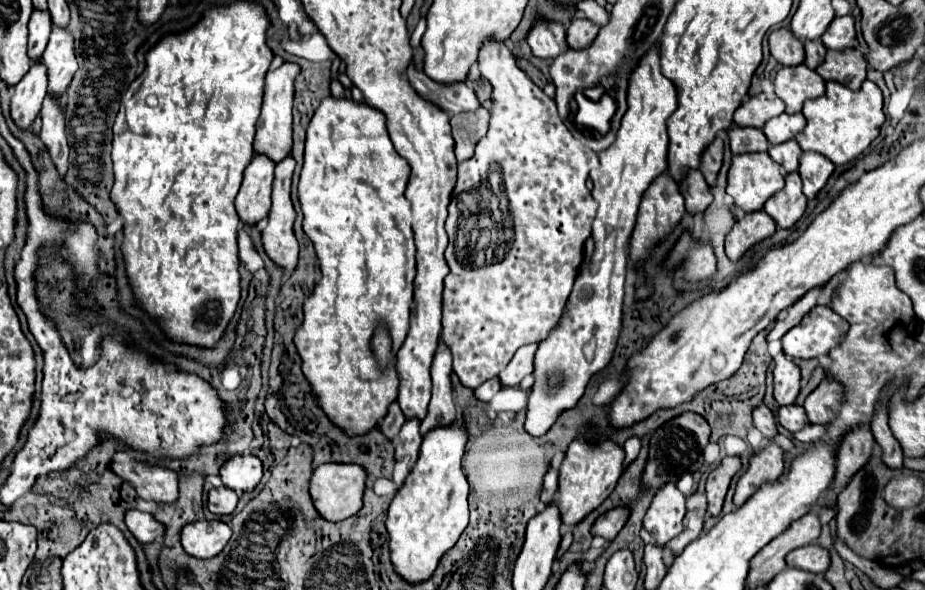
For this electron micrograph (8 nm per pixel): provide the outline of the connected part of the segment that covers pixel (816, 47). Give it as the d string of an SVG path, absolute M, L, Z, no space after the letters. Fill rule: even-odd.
M821 40L817 42L805 42L805 64L815 70L823 60L825 60L825 54L827 54L827 48L823 46Z

